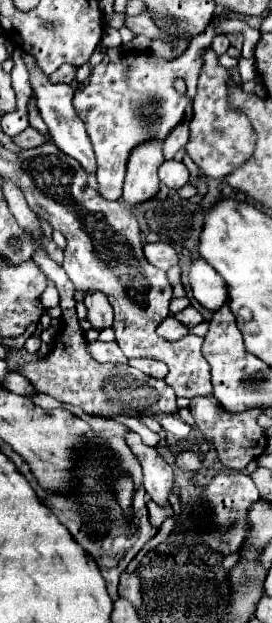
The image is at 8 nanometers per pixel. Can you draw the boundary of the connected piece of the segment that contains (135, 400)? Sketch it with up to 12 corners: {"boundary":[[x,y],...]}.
{"boundary":[[43,244],[35,264],[59,290],[63,334],[17,372],[93,416],[177,412],[163,382],[87,350],[75,288]]}

